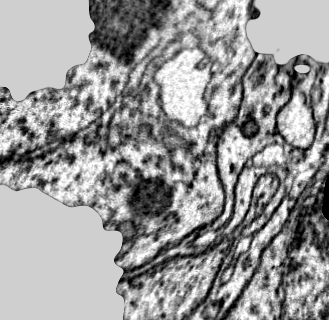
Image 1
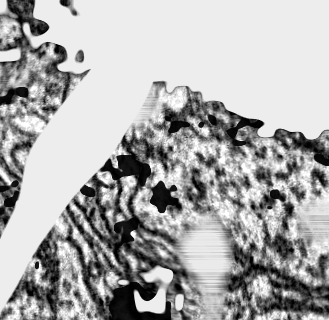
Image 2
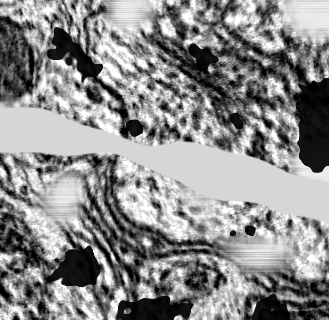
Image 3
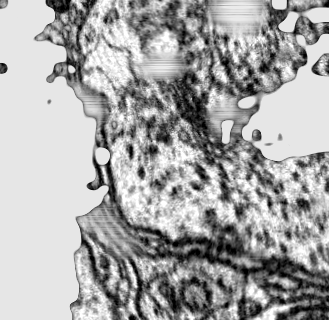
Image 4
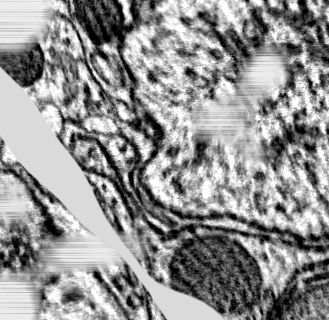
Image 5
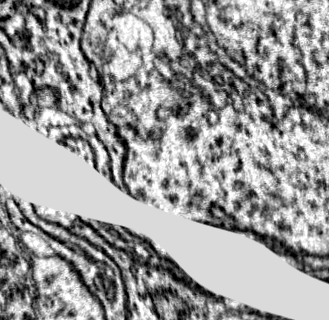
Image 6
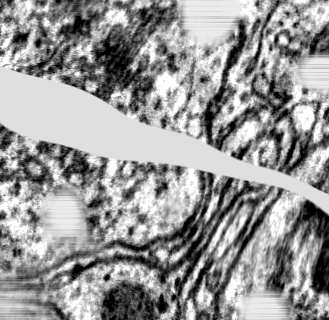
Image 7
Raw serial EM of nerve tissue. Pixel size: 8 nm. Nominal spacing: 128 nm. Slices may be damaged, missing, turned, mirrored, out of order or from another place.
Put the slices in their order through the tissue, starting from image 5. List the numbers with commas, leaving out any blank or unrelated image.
5, 7, 3, 4, 6, 2, 1

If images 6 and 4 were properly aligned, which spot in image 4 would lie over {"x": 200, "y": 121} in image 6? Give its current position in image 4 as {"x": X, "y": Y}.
{"x": 183, "y": 147}

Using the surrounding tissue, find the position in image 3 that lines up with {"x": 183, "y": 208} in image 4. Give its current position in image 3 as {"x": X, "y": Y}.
{"x": 177, "y": 222}

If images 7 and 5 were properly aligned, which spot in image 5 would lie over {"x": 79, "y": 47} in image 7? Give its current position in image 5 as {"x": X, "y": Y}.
{"x": 273, "y": 38}

